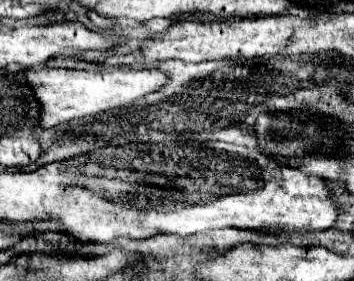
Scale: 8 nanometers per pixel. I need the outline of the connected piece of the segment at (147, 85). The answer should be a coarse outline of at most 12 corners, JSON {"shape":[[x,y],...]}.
{"shape":[[158,70],[24,72],[40,128],[130,106]]}

